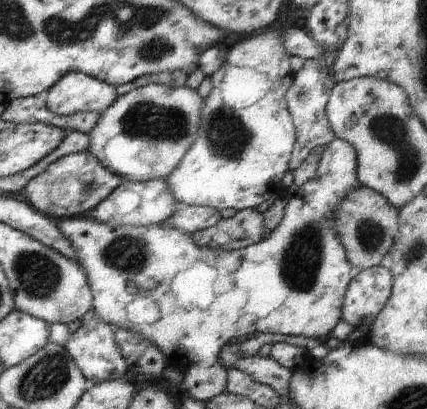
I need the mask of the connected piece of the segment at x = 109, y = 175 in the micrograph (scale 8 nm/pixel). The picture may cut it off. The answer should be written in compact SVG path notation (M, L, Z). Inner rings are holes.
M88 151L73 153L61 157L58 161L51 163L45 167L45 170L36 177L33 177L27 185L25 185L25 193L27 193L27 203L34 209L47 215L49 218L57 220L69 217L82 217L91 212L99 203L102 203L125 182L124 178L109 171L99 163L99 159L95 158Z

